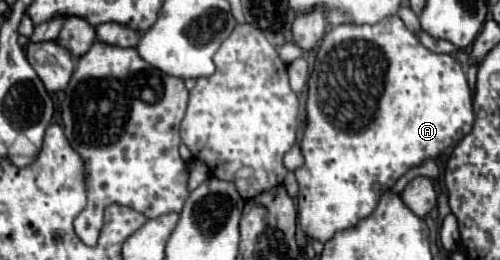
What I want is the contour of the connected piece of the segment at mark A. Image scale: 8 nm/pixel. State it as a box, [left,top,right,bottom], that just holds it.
[296,16,474,242]

